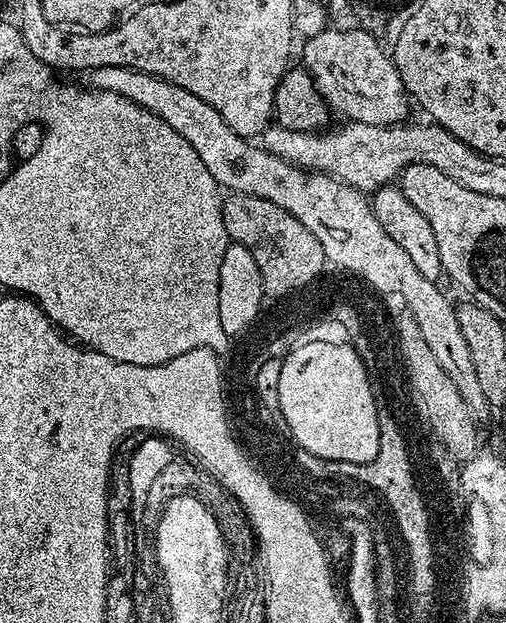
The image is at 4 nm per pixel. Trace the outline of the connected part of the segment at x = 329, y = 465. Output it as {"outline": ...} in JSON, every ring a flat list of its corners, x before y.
{"outline":[[385,413,378,423,379,451,375,455,375,459,371,459,367,463,347,463,346,461,323,459,319,455,310,455,301,457,301,462,304,462,307,471,311,471,312,474,320,474,321,477,354,477,360,478,361,481,368,481,366,487,371,489,381,501,385,500,385,505,389,508,394,523,397,524,396,532,399,537,409,537,408,545,425,545,425,509,422,508,421,501,418,501,417,491,413,487,413,478,410,476,400,433,397,433]]}

